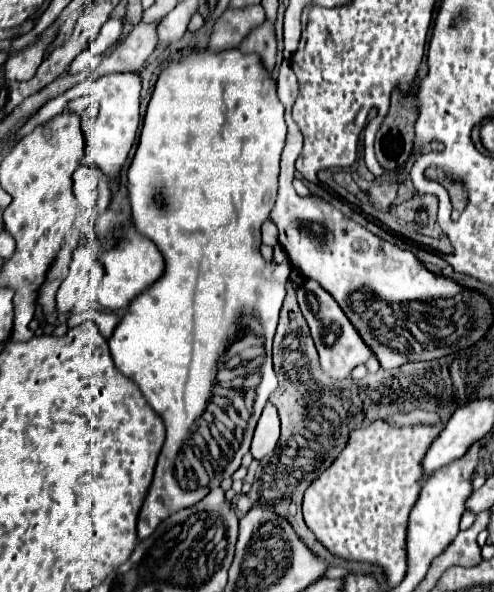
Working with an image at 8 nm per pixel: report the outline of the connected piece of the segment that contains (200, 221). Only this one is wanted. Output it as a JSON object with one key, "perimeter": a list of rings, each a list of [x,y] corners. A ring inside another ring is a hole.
{"perimeter":[[[199,50],[183,56],[179,62],[171,62],[161,70],[143,120],[139,146],[127,172],[127,186],[133,226],[141,236],[155,242],[165,258],[165,270],[161,278],[149,286],[149,290],[145,288],[133,298],[125,316],[109,338],[115,368],[141,388],[143,396],[153,406],[153,410],[159,412],[167,428],[167,438],[155,466],[155,476],[139,512],[139,540],[151,536],[153,530],[179,508],[193,506],[209,494],[209,486],[183,490],[177,484],[175,458],[209,404],[211,388],[217,380],[215,368],[229,346],[229,338],[237,334],[239,318],[243,314],[251,314],[261,320],[265,356],[253,412],[238,450],[221,472],[222,478],[231,477],[241,466],[243,456],[250,450],[261,410],[271,392],[277,388],[277,374],[272,362],[273,334],[285,300],[285,284],[289,280],[291,264],[267,262],[261,256],[259,246],[261,226],[265,220],[269,220],[277,198],[279,162],[285,148],[285,136],[287,124],[283,120],[283,104],[277,98],[273,78],[265,74],[265,68],[261,62],[257,62],[257,58],[241,54],[239,50],[225,50],[221,54]]]}

